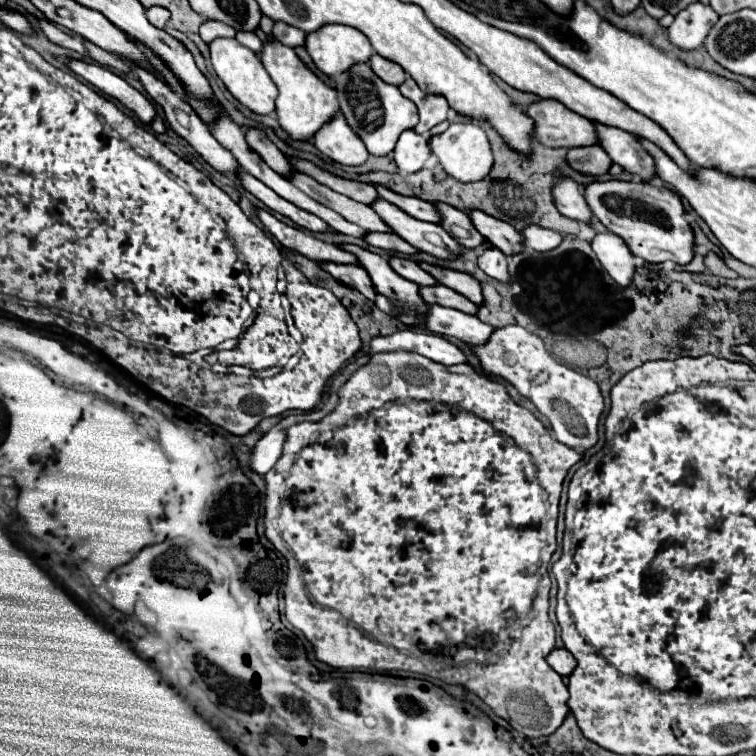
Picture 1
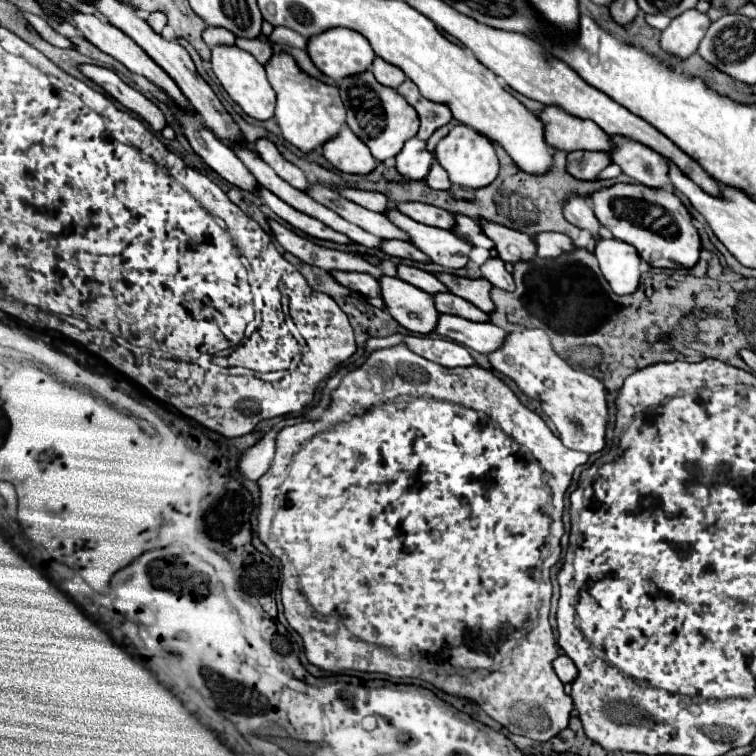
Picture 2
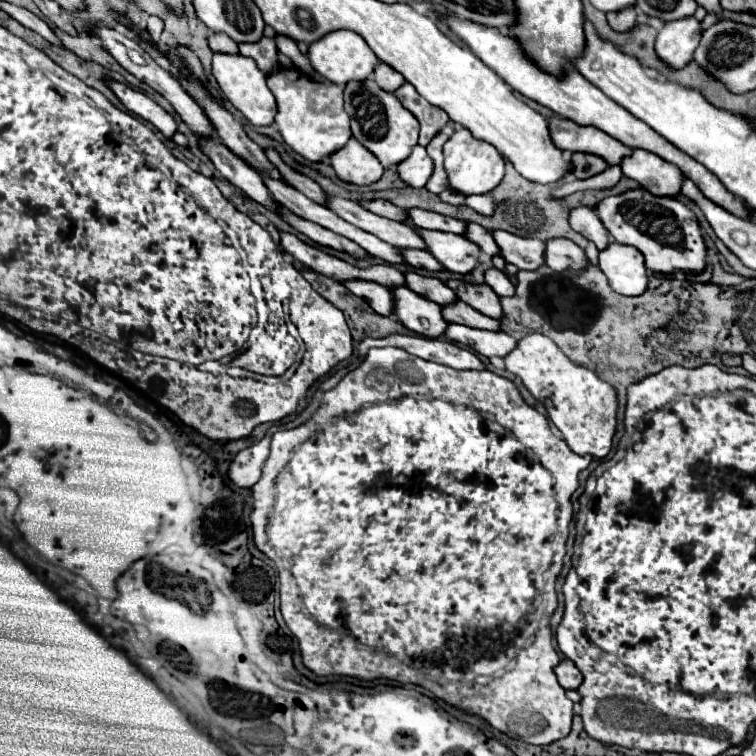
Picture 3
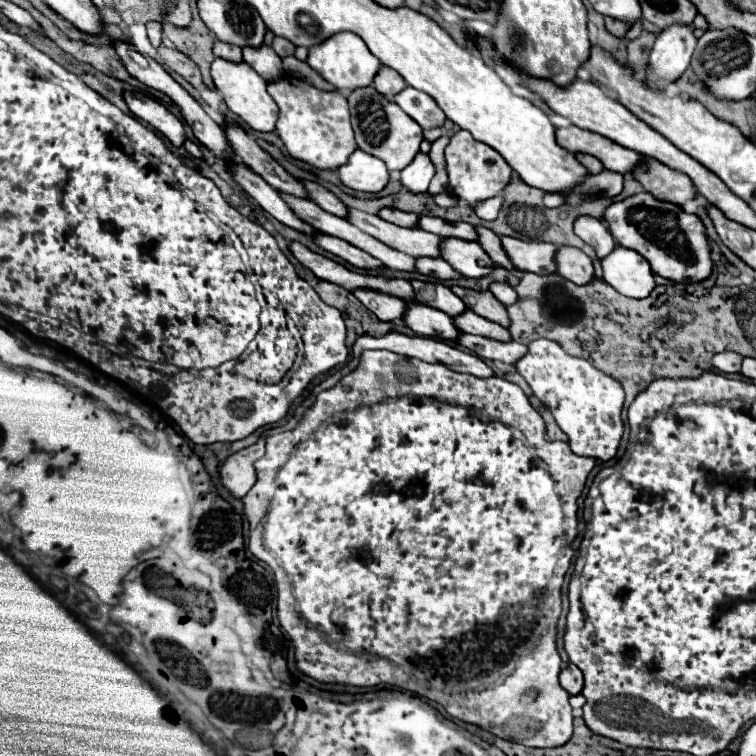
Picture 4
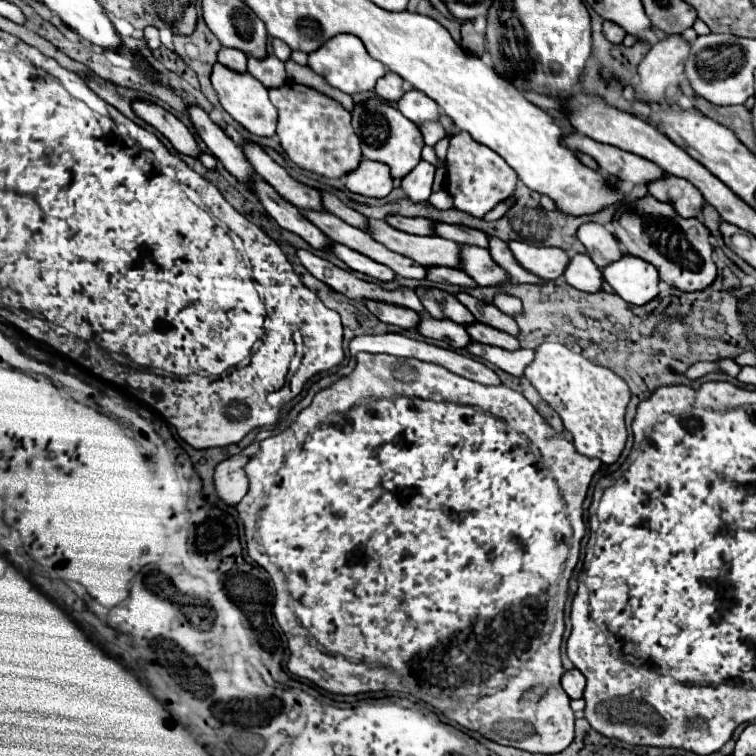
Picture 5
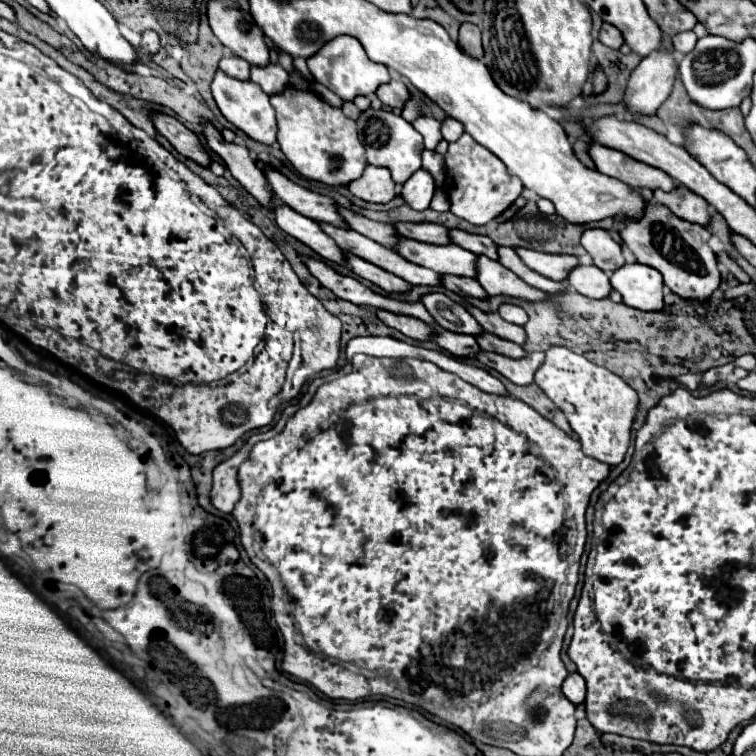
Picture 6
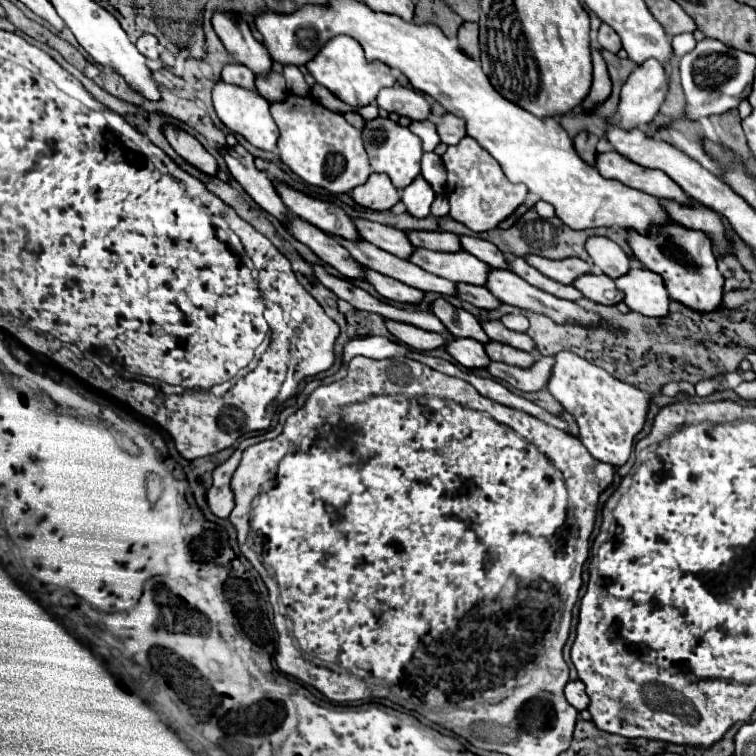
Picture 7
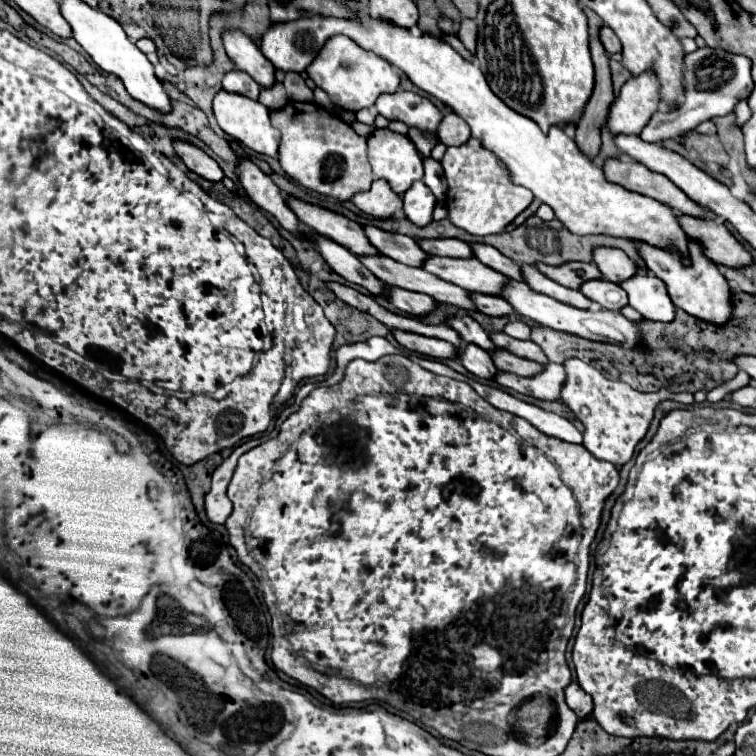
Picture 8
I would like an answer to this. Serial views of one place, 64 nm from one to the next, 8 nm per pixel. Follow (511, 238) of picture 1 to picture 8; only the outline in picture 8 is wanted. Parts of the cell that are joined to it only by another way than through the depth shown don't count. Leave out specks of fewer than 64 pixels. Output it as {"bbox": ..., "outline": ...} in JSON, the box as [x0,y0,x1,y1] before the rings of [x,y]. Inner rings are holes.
{"bbox":[538,262,602,290],"outline":[[[568,262],[562,266],[546,266],[546,264],[538,264],[538,270],[548,276],[550,280],[566,286],[566,288],[574,288],[578,290],[580,284],[594,280],[594,278],[602,278],[600,270],[596,264],[586,264],[586,262]]]}

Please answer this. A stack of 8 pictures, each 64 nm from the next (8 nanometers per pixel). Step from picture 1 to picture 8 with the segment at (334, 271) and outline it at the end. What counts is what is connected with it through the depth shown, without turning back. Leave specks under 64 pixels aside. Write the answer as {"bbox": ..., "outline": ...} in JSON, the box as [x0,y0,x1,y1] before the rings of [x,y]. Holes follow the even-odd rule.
{"bbox":[394,330,456,360],"outline":[[[394,330],[394,338],[408,350],[436,358],[436,360],[448,360],[448,358],[456,358],[456,348],[452,348],[452,344],[444,342],[444,340],[436,340],[436,338],[426,338],[426,336],[418,336],[412,332],[402,332],[402,330]]]}

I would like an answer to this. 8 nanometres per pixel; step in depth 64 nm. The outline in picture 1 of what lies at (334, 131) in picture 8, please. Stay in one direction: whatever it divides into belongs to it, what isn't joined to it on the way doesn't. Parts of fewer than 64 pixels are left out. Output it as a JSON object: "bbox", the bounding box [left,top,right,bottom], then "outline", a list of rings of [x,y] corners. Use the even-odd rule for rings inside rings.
{"bbox":[262,36,340,140],"outline":[[[270,36],[270,42],[264,44],[262,50],[262,64],[266,68],[266,72],[270,74],[272,82],[278,88],[278,98],[276,98],[276,118],[282,126],[282,130],[292,138],[292,140],[312,140],[312,136],[324,126],[328,124],[330,118],[340,114],[340,104],[338,104],[338,96],[336,90],[330,88],[328,84],[324,84],[314,72],[310,72],[300,58],[296,56],[296,52],[280,42],[276,42]]]}

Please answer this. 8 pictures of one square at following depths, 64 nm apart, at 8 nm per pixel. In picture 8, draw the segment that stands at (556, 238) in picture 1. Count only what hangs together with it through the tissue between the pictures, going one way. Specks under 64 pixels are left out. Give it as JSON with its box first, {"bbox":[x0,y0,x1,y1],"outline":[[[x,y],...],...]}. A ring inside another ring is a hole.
{"bbox":[580,280,628,310],"outline":[[[588,280],[580,286],[580,292],[606,310],[622,310],[628,306],[626,292],[608,280]]]}

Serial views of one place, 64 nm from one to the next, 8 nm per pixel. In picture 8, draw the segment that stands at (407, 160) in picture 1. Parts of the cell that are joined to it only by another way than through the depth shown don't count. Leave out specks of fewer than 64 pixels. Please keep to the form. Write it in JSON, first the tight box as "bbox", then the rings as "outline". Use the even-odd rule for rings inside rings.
{"bbox":[402,182,436,228],"outline":[[[422,182],[412,184],[412,188],[402,196],[402,200],[404,200],[404,214],[412,224],[424,228],[432,222],[432,210],[436,206],[436,198],[432,196],[426,184]]]}

